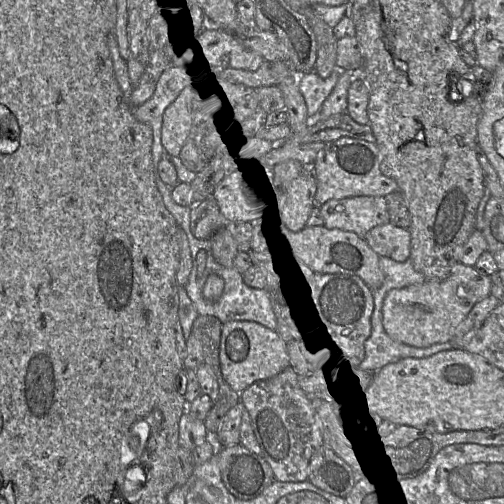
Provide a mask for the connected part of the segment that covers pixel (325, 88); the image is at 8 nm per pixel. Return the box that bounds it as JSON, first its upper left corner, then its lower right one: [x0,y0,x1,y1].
[299,67,344,118]

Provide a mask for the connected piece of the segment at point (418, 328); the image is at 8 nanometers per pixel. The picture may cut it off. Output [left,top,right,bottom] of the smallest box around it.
[382,263,490,348]

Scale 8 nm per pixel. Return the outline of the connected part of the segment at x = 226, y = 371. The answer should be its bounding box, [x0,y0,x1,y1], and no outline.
[219,321,290,393]

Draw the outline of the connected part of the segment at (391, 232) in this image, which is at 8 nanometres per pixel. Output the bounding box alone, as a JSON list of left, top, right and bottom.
[363,222,410,262]

